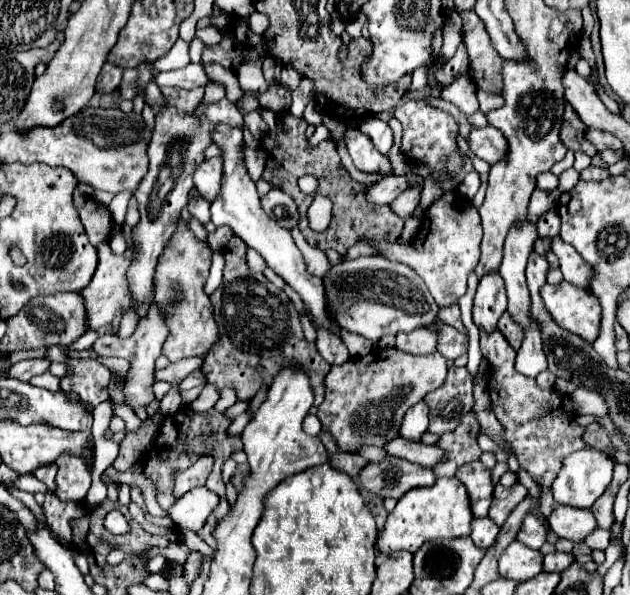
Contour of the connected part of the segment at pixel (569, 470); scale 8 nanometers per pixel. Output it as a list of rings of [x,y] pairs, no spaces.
[[[586,447],[586,449],[580,449],[580,451],[572,453],[564,461],[558,477],[552,483],[552,495],[554,495],[554,499],[560,505],[572,505],[572,507],[580,507],[580,509],[590,509],[594,505],[594,501],[608,487],[608,483],[612,479],[612,467],[614,467],[614,461],[608,455],[598,453],[596,449],[588,449]]]

